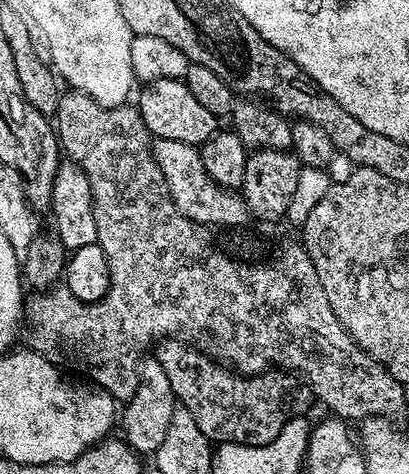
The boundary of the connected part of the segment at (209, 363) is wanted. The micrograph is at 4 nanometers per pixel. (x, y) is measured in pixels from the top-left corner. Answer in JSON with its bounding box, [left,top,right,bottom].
[157,338,313,444]

